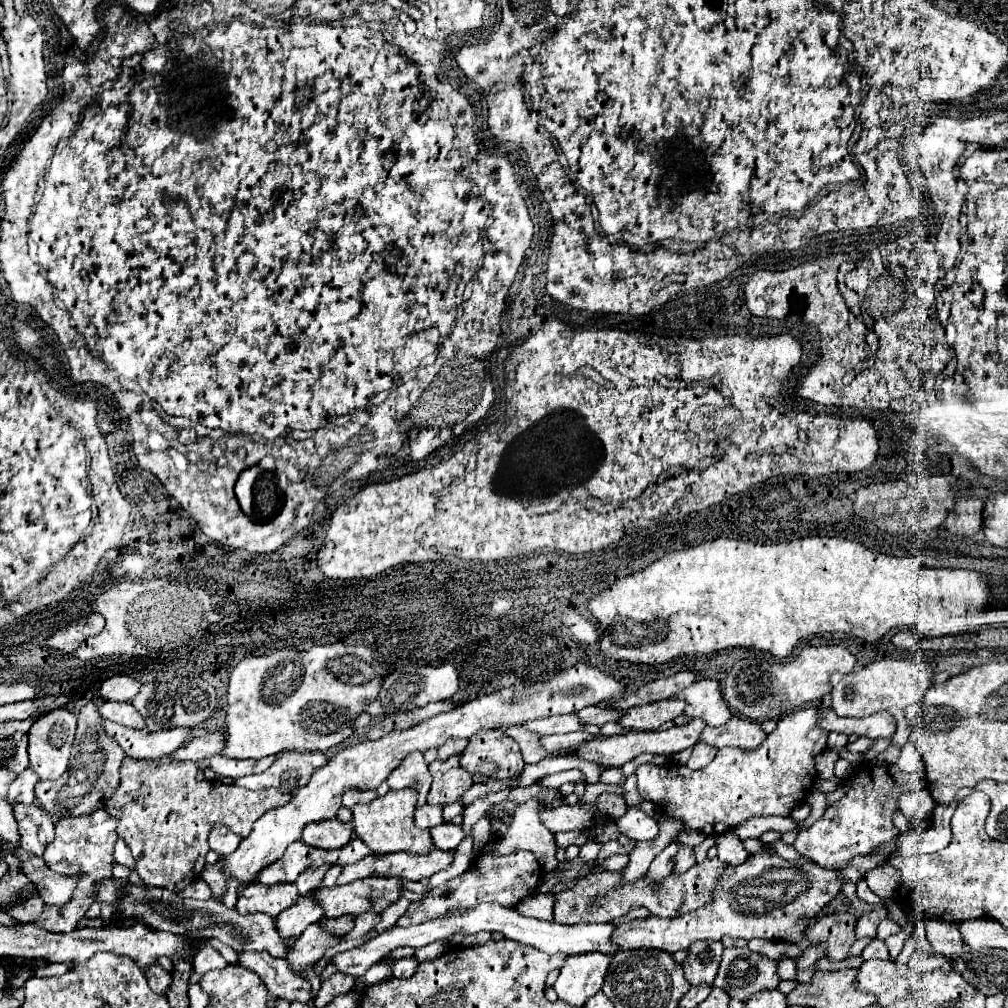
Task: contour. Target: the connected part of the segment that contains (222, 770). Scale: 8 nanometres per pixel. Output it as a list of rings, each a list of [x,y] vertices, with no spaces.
[[[217,755],[213,759],[207,759],[201,763],[201,767],[205,765],[211,765],[217,773],[225,777],[245,777],[254,774],[260,774],[270,767],[276,760],[275,755],[270,755],[261,760],[253,759],[233,759],[233,757],[225,757],[225,755]]]

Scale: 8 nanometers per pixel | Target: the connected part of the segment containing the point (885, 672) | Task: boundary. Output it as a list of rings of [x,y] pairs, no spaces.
[[[881,659],[873,661],[857,673],[833,673],[833,711],[841,717],[867,717],[875,711],[889,711],[897,719],[897,728],[892,736],[892,746],[903,747],[909,739],[909,723],[905,709],[917,703],[925,691],[933,685],[933,667],[925,661],[905,659]]]

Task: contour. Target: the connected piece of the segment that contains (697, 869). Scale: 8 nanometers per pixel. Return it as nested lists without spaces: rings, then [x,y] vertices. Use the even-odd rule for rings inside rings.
[[[705,859],[703,863],[695,863],[689,871],[683,875],[667,875],[659,883],[649,881],[645,875],[637,879],[633,885],[623,881],[623,873],[585,873],[575,887],[555,893],[555,921],[565,925],[577,925],[577,923],[609,923],[617,917],[627,915],[631,909],[645,907],[655,917],[681,917],[681,913],[689,913],[693,909],[699,909],[699,905],[705,905],[713,899],[717,881],[725,873],[727,863],[715,859]]]

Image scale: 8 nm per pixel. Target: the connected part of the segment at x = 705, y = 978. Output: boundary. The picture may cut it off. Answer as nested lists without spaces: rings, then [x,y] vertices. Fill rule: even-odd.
[[[695,941],[689,947],[689,955],[681,963],[685,971],[685,979],[691,985],[713,983],[719,969],[721,953],[723,953],[723,945],[719,941]]]

